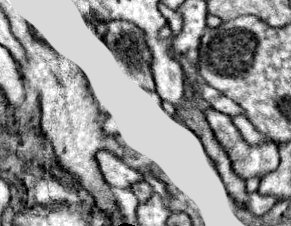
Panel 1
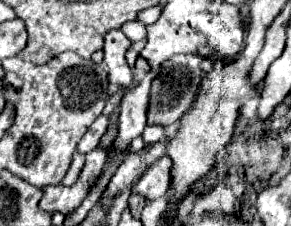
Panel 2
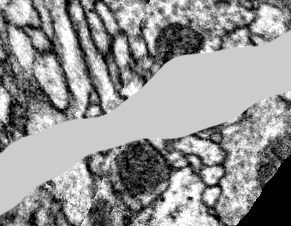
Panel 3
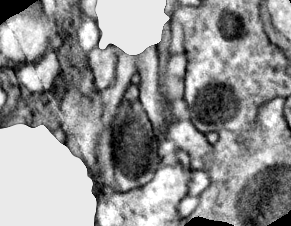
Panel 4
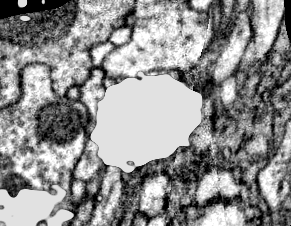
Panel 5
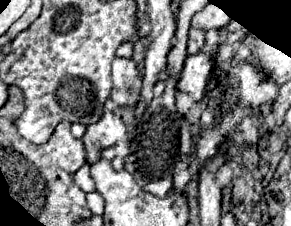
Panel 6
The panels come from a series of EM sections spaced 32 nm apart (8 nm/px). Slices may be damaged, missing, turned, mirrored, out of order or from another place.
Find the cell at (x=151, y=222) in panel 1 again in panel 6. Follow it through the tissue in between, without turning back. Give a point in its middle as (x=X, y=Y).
(x=216, y=15)

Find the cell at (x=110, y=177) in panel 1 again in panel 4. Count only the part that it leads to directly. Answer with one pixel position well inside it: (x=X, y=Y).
(x=102, y=58)

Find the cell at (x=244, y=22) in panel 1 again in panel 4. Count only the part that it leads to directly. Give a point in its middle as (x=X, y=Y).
(x=233, y=70)

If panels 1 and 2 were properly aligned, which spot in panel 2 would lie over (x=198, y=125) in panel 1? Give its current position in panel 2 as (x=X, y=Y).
(x=112, y=162)

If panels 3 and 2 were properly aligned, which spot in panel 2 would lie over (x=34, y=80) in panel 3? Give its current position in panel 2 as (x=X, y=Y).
(x=169, y=189)

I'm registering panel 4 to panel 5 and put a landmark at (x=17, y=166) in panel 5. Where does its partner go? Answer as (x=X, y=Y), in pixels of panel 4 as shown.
(x=240, y=49)

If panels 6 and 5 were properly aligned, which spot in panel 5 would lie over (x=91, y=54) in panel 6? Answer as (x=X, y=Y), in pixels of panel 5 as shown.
(x=53, y=167)

